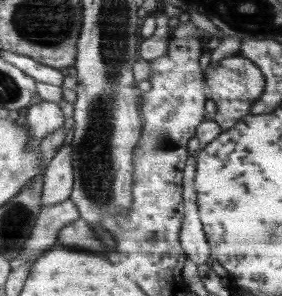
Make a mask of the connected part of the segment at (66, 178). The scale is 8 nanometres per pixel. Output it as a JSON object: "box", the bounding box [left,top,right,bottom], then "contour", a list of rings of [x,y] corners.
{"box":[42,143,75,207],"contour":[[[74,143],[64,145],[45,171],[44,200],[42,207],[68,201],[75,190]]]}

